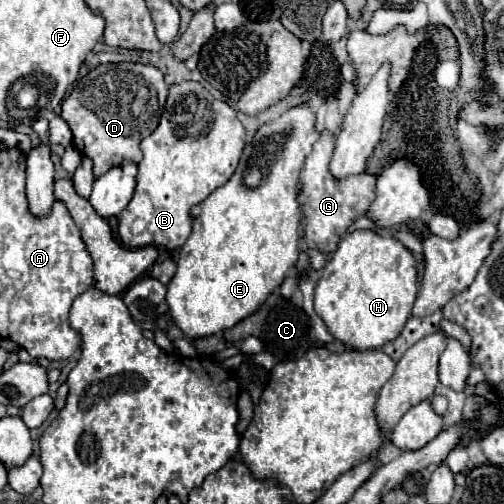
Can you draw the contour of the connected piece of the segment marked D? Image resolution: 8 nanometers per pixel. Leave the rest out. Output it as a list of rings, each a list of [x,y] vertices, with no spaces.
[[[102,64],[78,80],[70,96],[62,102],[60,116],[70,124],[76,150],[92,160],[94,178],[114,166],[142,160],[140,142],[156,130],[166,96],[168,84],[164,82],[164,74],[152,64]]]

